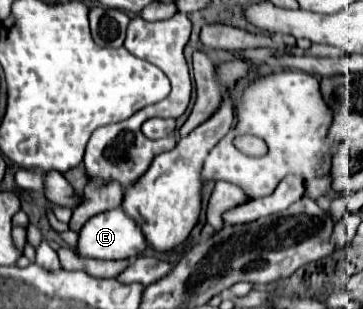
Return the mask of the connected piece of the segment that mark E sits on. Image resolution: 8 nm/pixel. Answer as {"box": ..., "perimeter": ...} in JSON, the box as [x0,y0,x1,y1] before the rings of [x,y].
{"box":[78,209,148,261],"perimeter":[[[110,209],[104,213],[94,215],[86,221],[86,225],[80,231],[78,239],[78,255],[80,257],[94,257],[104,261],[116,261],[116,259],[132,259],[142,255],[142,251],[148,249],[148,241],[140,229],[140,225],[122,209]]]}

